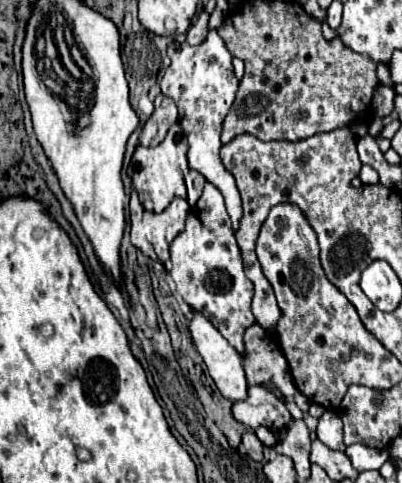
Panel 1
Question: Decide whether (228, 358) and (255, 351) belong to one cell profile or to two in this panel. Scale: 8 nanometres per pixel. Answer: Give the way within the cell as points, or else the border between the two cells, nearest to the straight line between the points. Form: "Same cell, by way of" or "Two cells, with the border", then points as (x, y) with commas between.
Two cells, with the border (243, 357), (243, 367), (245, 370), (247, 381), (249, 382), (250, 386)

